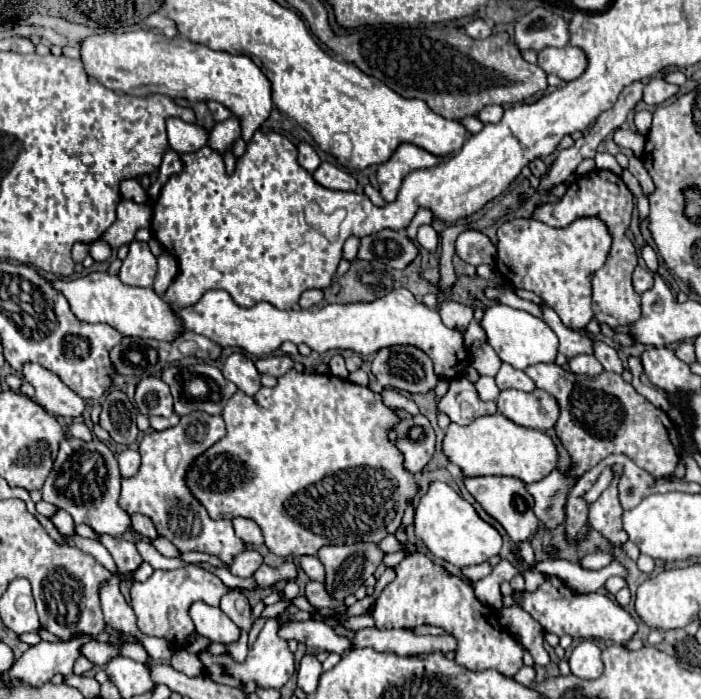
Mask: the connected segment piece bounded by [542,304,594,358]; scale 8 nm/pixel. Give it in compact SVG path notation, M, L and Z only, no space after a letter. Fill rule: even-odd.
M542 304L542 312L544 312L542 320L544 320L544 322L554 330L554 334L558 336L558 340L560 340L560 352L562 352L564 356L574 358L574 356L578 356L578 354L594 354L594 342L590 340L590 336L580 334L578 330L566 328L566 326L562 324L562 320L558 318L558 314L556 314L552 308L544 306L544 304Z

